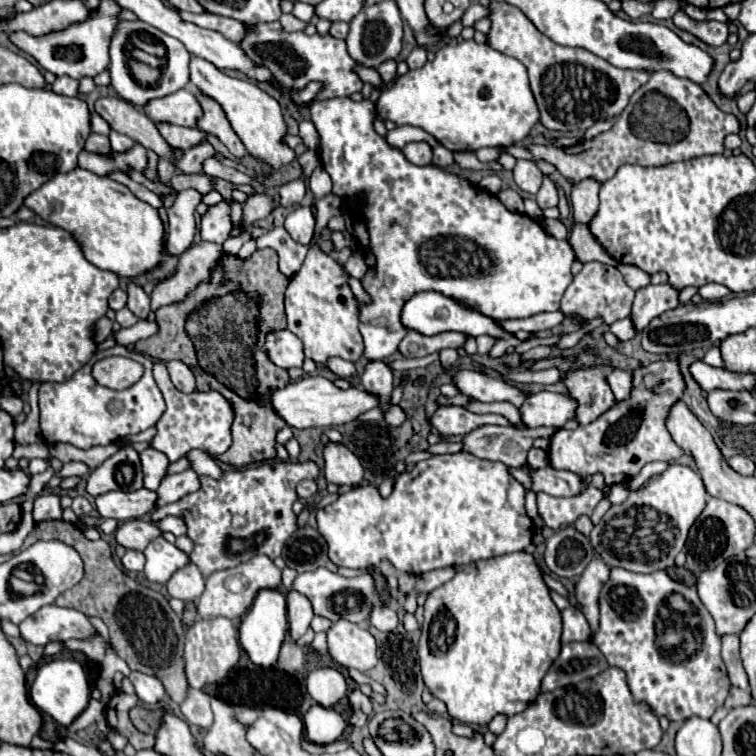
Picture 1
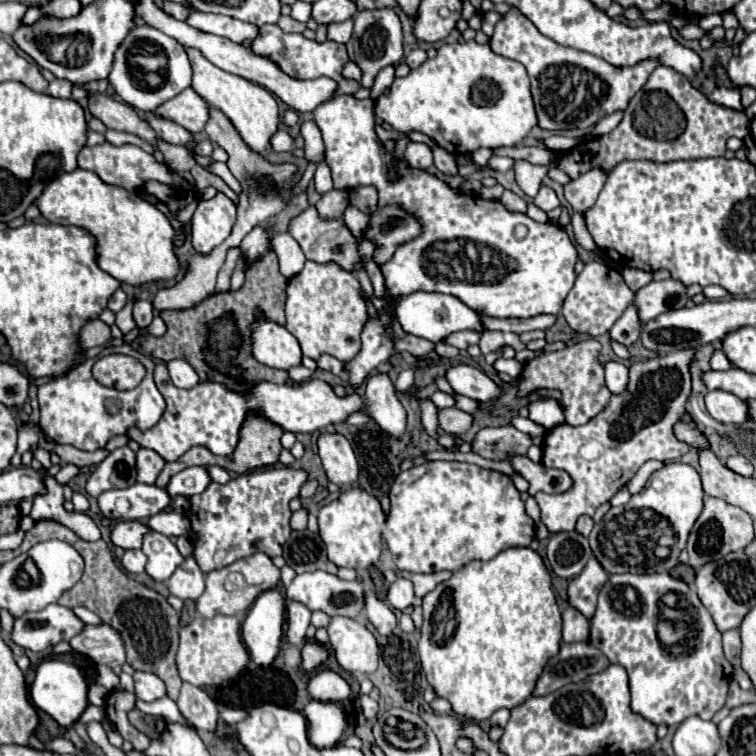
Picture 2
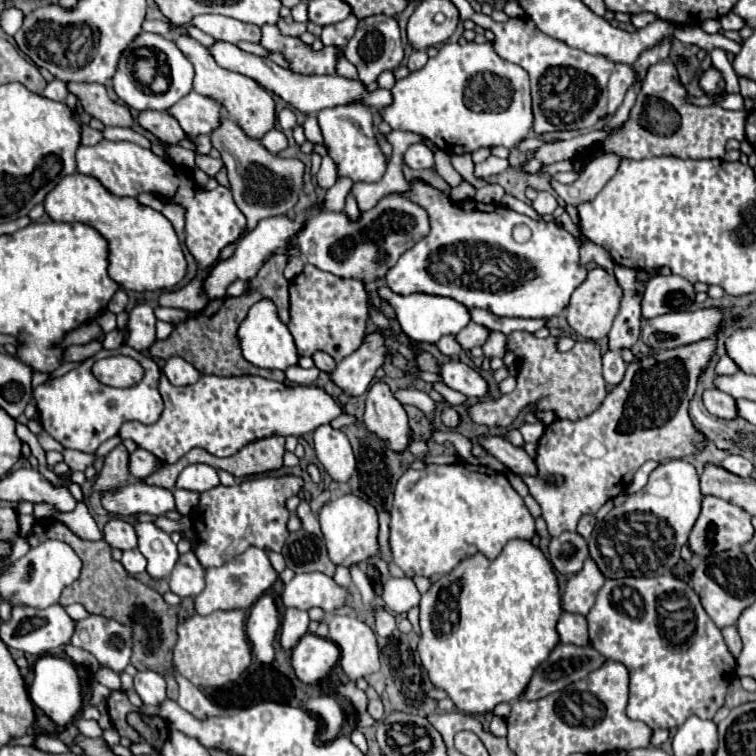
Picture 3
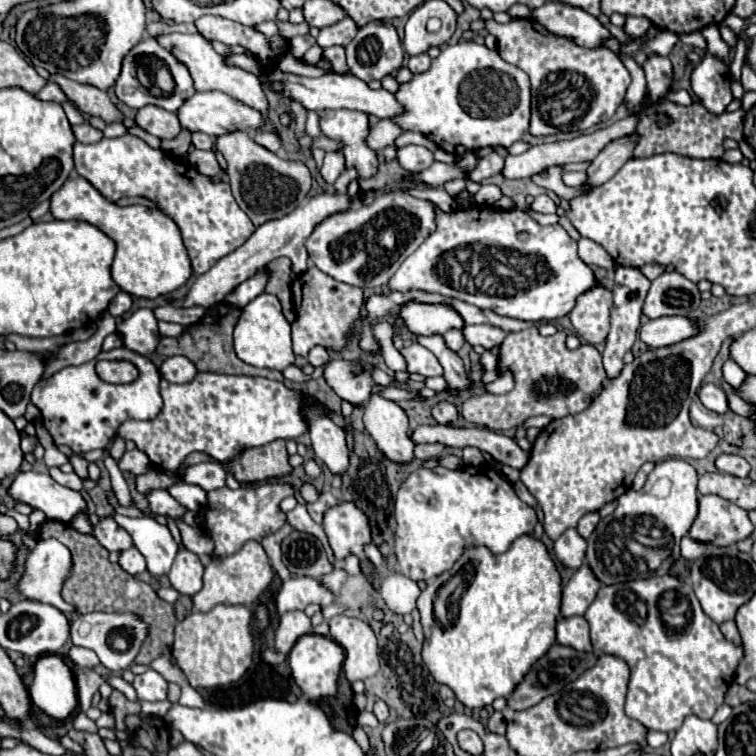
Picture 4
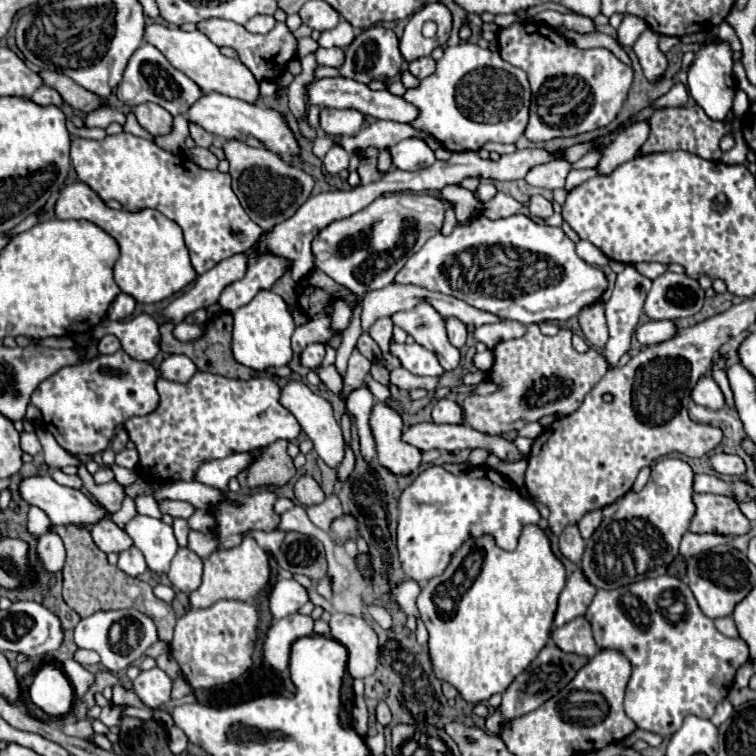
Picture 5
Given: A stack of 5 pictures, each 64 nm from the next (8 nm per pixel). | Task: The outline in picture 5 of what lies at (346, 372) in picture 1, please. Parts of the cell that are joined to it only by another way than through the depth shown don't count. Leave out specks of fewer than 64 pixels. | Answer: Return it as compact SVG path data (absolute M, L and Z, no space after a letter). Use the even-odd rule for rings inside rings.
M310 344L310 346L306 346L306 350L300 354L300 360L302 360L304 366L316 370L316 368L322 364L324 354L326 354L324 344Z

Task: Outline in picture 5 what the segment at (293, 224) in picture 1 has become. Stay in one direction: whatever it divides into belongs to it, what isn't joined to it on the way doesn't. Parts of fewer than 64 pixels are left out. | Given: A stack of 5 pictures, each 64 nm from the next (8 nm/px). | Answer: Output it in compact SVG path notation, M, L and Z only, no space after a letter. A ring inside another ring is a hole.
M394 192L378 196L360 212L334 220L318 232L312 240L314 266L338 284L350 288L358 300L362 300L364 292L392 284L396 272L406 264L408 256L416 254L428 238L442 230L446 206L452 204L426 192Z

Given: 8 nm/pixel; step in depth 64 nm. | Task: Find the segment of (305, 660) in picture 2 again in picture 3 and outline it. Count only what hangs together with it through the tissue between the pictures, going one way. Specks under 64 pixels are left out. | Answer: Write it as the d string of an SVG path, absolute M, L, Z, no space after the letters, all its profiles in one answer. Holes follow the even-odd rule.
M306 634L292 652L296 676L306 684L322 684L338 658L340 650L330 640L314 634Z

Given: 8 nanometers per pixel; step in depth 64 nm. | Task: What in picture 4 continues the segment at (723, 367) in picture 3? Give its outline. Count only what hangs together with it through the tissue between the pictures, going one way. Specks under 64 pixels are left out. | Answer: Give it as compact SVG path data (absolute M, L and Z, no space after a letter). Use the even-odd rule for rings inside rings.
M726 360L724 362L724 366L722 366L722 376L724 376L724 380L730 384L730 386L734 386L734 388L738 388L740 386L740 382L744 382L744 376L746 376L746 372L734 362L734 360Z

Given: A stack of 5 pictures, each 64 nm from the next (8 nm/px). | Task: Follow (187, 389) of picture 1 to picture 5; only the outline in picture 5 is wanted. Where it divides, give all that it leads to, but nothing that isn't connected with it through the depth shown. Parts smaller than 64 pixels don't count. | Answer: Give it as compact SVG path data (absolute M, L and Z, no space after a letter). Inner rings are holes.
M172 354L160 364L160 374L172 382L188 382L196 374L196 364L182 354Z

